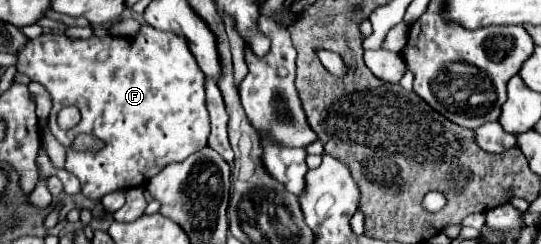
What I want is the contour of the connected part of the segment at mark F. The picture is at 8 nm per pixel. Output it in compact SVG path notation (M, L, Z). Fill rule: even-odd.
M142 24L138 34L130 38L92 36L88 40L70 40L66 34L42 34L30 40L18 52L16 68L48 90L52 98L48 128L66 148L66 170L80 180L82 194L90 200L102 200L102 196L110 192L144 186L162 170L162 166L168 166L170 162L182 162L208 144L210 114L206 110L206 78L194 60L186 38L178 34L162 32L148 24ZM62 106L76 106L82 114L82 120L72 130L62 130L56 124L56 114ZM78 134L96 136L104 142L104 148L96 152L74 150L72 142Z

